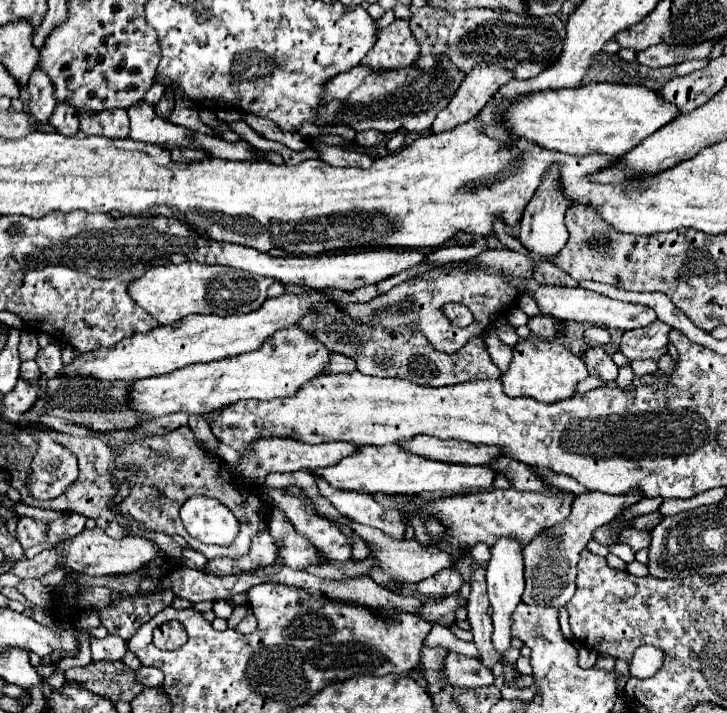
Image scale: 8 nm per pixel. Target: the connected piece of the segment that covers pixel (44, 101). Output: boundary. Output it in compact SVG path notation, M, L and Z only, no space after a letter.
M34 68L34 72L30 74L28 92L30 92L30 112L34 120L48 122L58 102L54 96L54 84L42 68Z

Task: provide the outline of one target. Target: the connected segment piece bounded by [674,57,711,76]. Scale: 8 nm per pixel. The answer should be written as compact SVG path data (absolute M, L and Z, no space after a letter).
M700 58L700 60L686 60L686 62L682 62L682 64L678 64L678 66L674 66L674 70L676 70L676 74L680 74L680 76L684 76L684 74L690 74L690 72L694 72L694 70L698 70L698 68L704 68L711 59Z

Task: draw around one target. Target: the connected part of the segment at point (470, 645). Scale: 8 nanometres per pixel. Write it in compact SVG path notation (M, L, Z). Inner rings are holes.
M440 624L432 625L432 629L423 644L428 647L441 646L450 652L456 652L469 657L478 658L479 656L478 649L473 642L458 639L447 627L440 626Z

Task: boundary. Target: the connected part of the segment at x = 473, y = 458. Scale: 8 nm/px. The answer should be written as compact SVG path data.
M424 434L414 436L410 440L400 440L396 444L410 454L448 464L488 464L488 458L502 456L498 448L484 448L460 440L440 440Z

